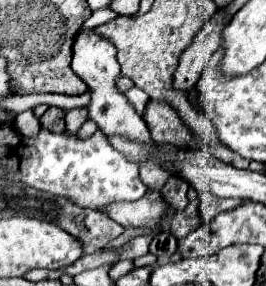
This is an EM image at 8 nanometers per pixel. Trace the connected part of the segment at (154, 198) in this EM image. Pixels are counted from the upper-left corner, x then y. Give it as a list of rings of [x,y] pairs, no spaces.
[[[148,191],[142,199],[132,203],[114,203],[104,211],[108,217],[118,221],[122,227],[156,227],[166,215],[168,203],[162,199],[160,191]]]

